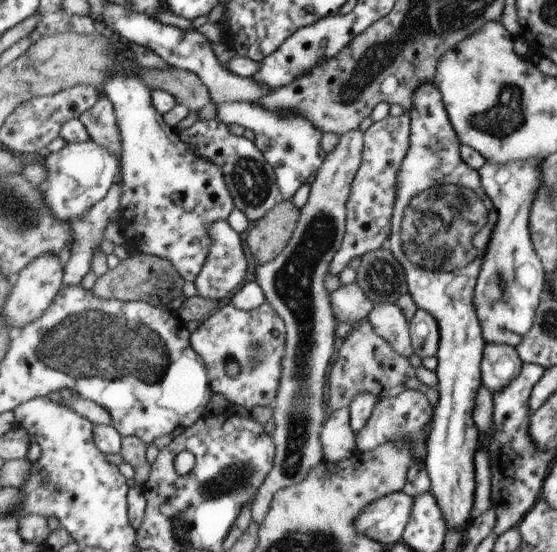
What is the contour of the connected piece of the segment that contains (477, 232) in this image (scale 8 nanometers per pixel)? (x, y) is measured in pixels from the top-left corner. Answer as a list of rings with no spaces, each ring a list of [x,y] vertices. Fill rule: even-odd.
[[[422,82],[416,88],[407,113],[410,117],[410,146],[396,172],[395,206],[391,216],[391,234],[388,235],[389,251],[402,267],[407,293],[414,306],[430,313],[438,327],[439,340],[435,354],[438,402],[432,412],[424,470],[429,478],[429,491],[435,496],[447,529],[464,533],[470,522],[475,489],[473,458],[479,444],[479,432],[472,422],[472,408],[482,380],[480,364],[486,347],[472,306],[473,288],[486,244],[496,224],[496,210],[482,190],[479,173],[459,155],[459,140],[444,110],[439,89],[433,82]]]

